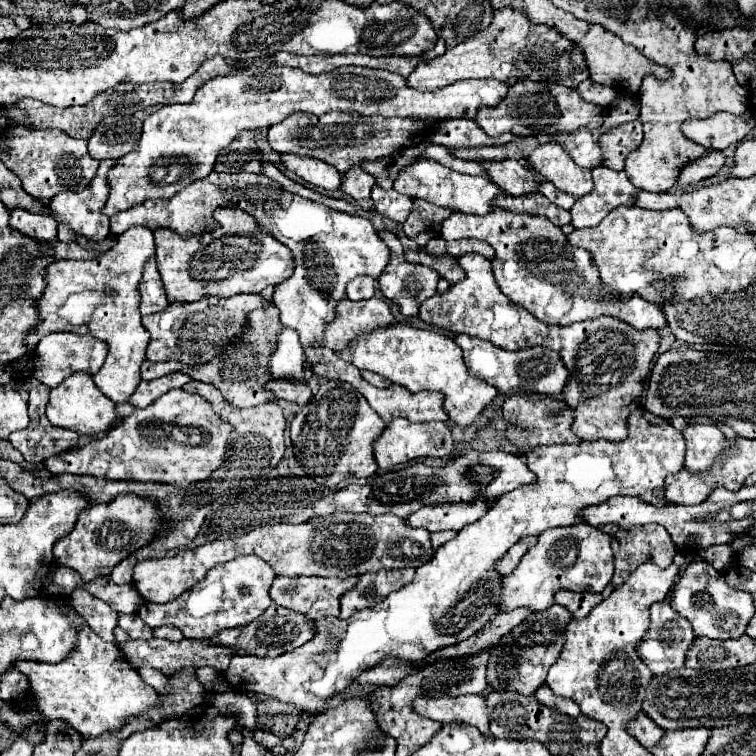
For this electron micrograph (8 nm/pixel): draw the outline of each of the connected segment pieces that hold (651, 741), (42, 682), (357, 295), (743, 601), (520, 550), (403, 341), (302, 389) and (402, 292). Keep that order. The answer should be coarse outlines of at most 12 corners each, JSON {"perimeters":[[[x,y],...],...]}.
{"perimeters":[[[645,713],[627,729],[641,745],[659,745],[665,729],[659,729]],[[81,625],[55,665],[17,661],[43,717],[83,739],[161,697],[119,647]],[[357,277],[347,285],[353,301],[369,299],[375,293],[371,277]],[[707,561],[691,563],[671,607],[695,637],[741,637],[751,593]],[[523,537],[497,563],[501,575],[509,575],[521,557],[537,543]],[[405,323],[339,357],[391,383],[445,393],[469,427],[497,389],[467,373],[451,337]],[[267,381],[275,399],[305,405],[311,389],[301,381]],[[391,231],[379,289],[405,317],[437,293],[439,275],[409,263]]]}

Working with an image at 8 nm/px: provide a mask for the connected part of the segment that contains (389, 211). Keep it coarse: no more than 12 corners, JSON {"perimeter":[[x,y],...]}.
{"perimeter":[[373,187],[371,199],[383,217],[403,223],[413,199],[395,189]]}

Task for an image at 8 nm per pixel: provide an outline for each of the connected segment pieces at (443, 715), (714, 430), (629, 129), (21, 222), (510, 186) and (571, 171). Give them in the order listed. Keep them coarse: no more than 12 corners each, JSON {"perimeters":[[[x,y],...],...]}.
{"perimeters":[[[485,695],[417,699],[417,713],[439,723],[475,725],[489,731]],[[689,425],[685,469],[711,471],[725,449],[717,425]],[[639,119],[603,133],[603,165],[625,167],[627,155],[643,141]],[[13,209],[13,229],[39,241],[55,241],[51,215]],[[481,161],[489,179],[511,195],[539,191],[537,173],[521,161]],[[559,143],[527,159],[537,173],[575,199],[591,193],[591,169]]]}

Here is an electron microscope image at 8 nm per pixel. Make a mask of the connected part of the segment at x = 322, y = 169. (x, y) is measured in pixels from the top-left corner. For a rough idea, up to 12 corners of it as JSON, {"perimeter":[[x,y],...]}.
{"perimeter":[[285,153],[281,163],[323,191],[341,187],[325,161]]}

